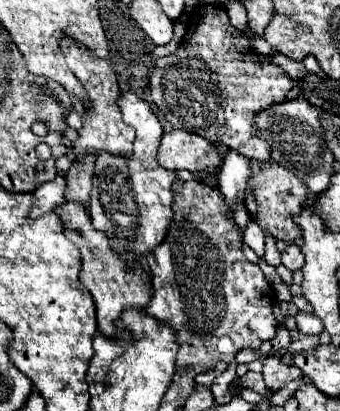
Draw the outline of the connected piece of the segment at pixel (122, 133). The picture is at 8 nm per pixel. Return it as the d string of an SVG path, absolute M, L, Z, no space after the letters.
M65 38L65 42L61 42L61 50L67 58L69 68L79 78L79 82L85 86L85 90L89 92L89 98L93 102L93 110L83 114L83 128L79 130L79 140L73 142L73 152L77 152L75 154L77 162L81 162L89 154L97 156L99 152L109 152L113 156L131 158L133 156L135 130L121 120L121 110L117 106L117 100L121 98L121 90L117 86L117 76L113 74L113 70L109 68L107 62L97 60L87 48L75 44L69 38Z

